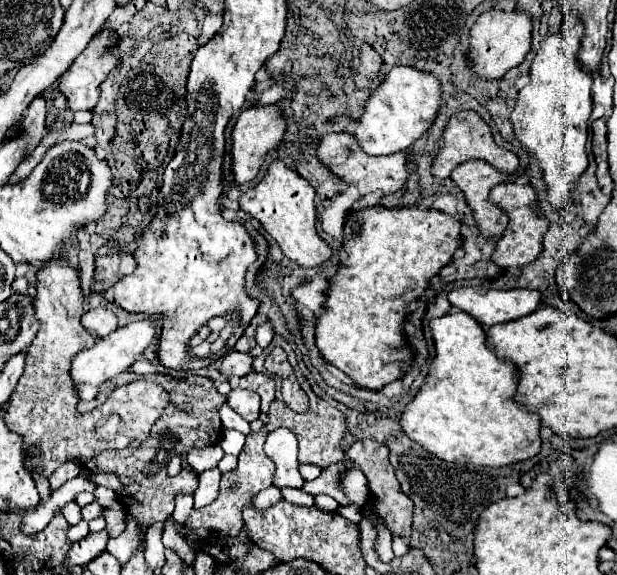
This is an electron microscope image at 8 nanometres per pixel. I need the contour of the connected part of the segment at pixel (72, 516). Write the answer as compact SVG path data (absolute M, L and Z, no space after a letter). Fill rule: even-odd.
M68 502L60 512L62 512L62 516L66 518L66 522L68 522L70 526L76 526L76 524L82 520L82 516L80 516L80 506L78 506L76 502Z

